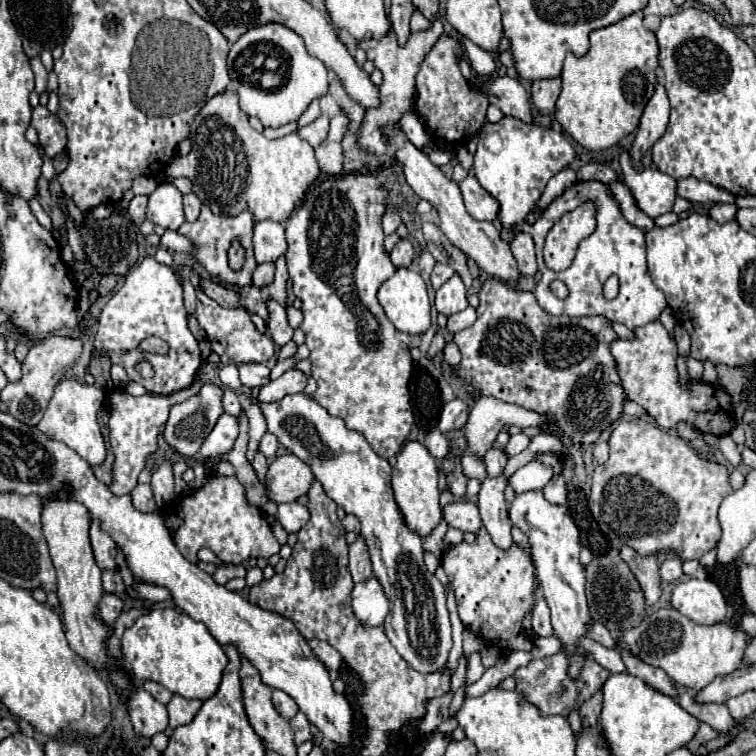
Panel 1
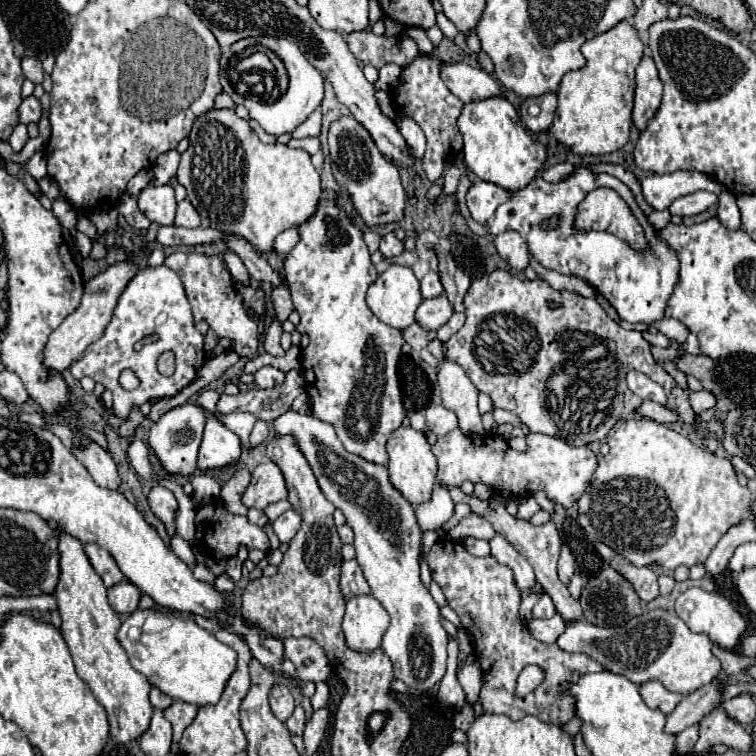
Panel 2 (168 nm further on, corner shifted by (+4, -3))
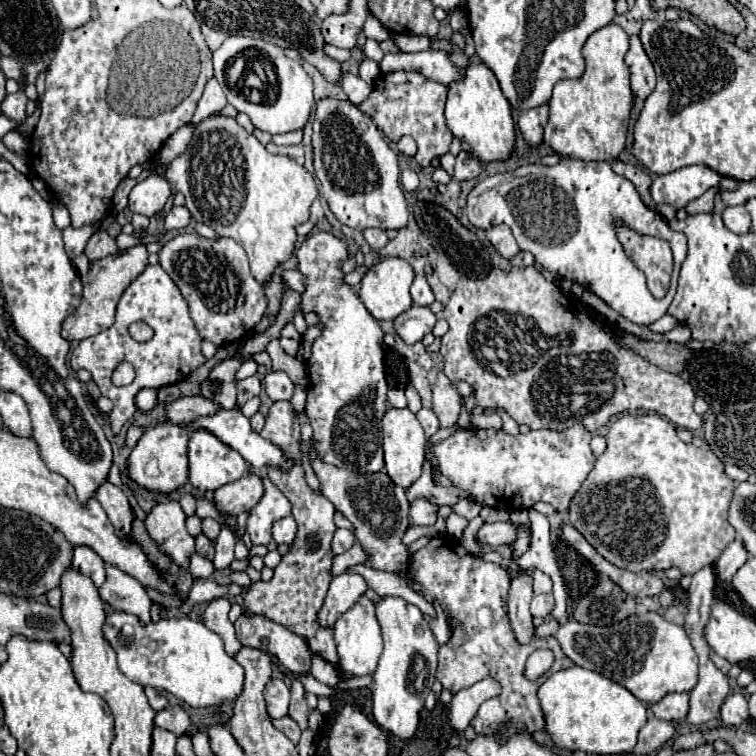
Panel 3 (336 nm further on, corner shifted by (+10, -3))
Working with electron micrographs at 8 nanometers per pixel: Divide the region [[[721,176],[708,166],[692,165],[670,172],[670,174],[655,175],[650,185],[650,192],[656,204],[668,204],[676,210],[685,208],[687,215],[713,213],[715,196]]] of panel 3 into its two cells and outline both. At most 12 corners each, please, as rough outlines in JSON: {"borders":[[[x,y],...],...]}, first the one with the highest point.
{"borders":[[[692,165],[655,175],[656,204],[676,210],[718,187],[721,176]],[[717,187],[689,202],[687,215],[713,213]]]}

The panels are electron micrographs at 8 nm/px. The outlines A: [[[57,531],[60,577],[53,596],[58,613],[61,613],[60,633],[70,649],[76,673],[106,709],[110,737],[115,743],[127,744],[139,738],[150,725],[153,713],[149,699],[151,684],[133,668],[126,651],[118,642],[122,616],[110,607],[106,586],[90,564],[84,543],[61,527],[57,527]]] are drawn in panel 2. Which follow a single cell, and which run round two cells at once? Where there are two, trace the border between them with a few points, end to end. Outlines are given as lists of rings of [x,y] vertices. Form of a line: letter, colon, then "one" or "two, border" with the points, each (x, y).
A: one

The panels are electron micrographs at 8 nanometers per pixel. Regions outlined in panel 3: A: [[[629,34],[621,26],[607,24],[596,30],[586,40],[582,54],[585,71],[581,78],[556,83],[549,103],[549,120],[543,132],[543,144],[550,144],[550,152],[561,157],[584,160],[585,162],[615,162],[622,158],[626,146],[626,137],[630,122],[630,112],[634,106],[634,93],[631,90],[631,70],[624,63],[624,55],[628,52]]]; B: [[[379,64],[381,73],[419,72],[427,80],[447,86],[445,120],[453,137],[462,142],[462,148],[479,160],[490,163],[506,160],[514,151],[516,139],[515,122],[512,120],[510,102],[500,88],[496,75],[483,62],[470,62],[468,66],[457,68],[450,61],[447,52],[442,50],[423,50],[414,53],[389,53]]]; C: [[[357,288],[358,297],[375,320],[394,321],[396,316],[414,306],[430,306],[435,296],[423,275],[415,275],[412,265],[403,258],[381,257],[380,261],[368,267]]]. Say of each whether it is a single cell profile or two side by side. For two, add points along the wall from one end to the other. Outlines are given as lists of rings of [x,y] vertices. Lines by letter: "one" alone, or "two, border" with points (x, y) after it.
A: one
B: two, border (461, 69), (461, 77), (453, 80), (447, 87)
C: two, border (415, 275), (409, 287), (409, 296), (412, 304)

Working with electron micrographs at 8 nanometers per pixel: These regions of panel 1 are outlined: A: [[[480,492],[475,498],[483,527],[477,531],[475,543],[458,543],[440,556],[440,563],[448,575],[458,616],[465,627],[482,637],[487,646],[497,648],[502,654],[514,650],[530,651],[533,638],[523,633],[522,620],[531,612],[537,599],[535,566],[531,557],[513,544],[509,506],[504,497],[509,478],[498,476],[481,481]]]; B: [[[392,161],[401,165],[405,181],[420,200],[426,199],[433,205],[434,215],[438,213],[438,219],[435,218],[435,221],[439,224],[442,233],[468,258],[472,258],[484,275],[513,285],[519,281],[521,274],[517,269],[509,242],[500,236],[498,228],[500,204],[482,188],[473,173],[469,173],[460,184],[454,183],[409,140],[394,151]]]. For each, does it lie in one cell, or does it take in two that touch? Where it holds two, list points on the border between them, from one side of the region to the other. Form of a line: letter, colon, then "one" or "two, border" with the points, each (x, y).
A: two, border (483, 526), (492, 542), (498, 548), (506, 549), (513, 544)
B: two, border (459, 184), (459, 190), (467, 211), (478, 220), (489, 220), (497, 225)

